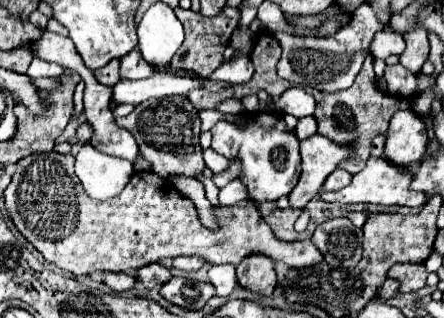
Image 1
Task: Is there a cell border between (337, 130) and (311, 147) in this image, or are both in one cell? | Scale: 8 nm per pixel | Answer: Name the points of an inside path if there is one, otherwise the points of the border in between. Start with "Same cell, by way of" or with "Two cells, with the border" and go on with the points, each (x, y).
Two cells, with the border (318, 134), (321, 134), (326, 138), (331, 138), (334, 142), (338, 142), (338, 144), (351, 144), (354, 142), (354, 153)

